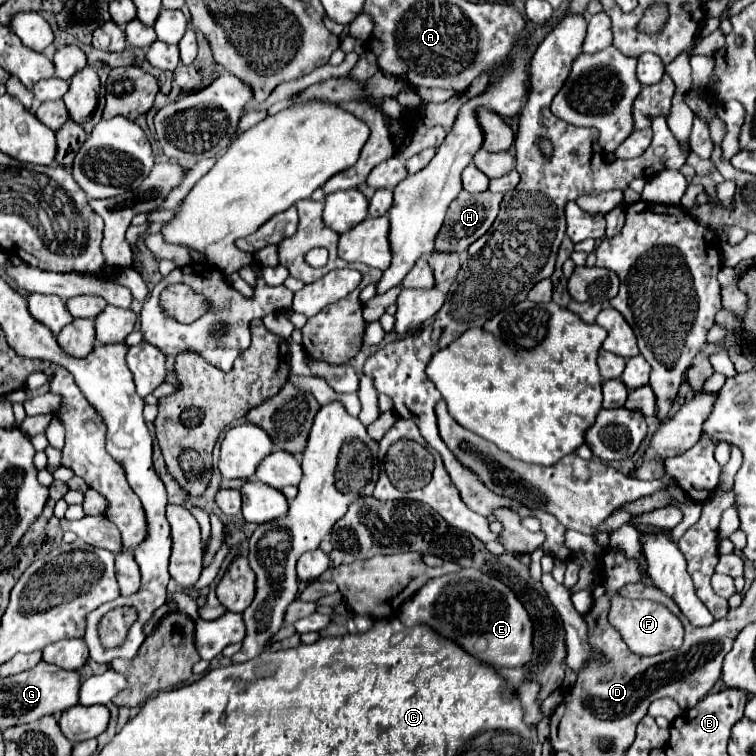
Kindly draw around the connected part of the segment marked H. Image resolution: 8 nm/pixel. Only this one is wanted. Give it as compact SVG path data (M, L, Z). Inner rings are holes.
M462 191L454 199L454 203L450 203L450 207L448 207L446 219L444 219L440 231L434 239L434 251L438 251L438 253L462 253L462 251L466 251L476 239L480 239L490 229L490 225L494 223L496 215L498 215L500 201L502 201L500 193L484 191L484 193L472 195L468 191Z

